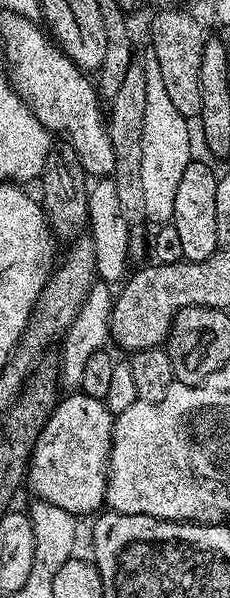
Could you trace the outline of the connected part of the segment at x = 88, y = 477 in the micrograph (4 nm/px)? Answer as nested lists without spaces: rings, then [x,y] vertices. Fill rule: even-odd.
[[[69,392],[58,401],[39,432],[33,454],[29,457],[27,486],[33,489],[32,497],[74,516],[96,515],[106,505],[105,479],[109,477],[109,453],[113,447],[113,420],[115,415],[105,407],[104,401],[80,392]]]

